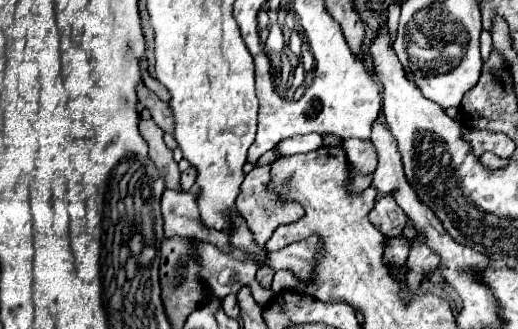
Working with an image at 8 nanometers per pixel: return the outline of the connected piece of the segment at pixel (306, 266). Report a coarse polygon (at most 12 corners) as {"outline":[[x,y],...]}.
{"outline":[[318,237],[268,253],[274,269],[292,269],[302,281],[312,273]]}

